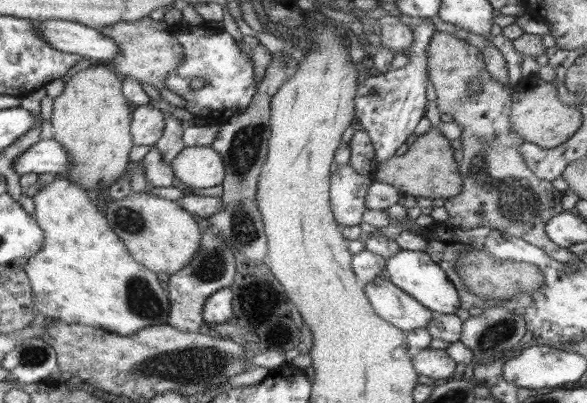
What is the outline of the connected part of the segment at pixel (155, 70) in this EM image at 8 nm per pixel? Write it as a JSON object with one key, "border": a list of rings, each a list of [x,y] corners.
{"border":[[[146,17],[138,22],[121,22],[102,27],[100,30],[109,38],[115,39],[116,45],[120,47],[119,56],[104,64],[113,68],[123,79],[128,77],[159,88],[161,85],[164,86],[167,73],[171,73],[181,61],[184,61],[184,47],[179,37],[171,34],[165,21],[155,21]]]}

